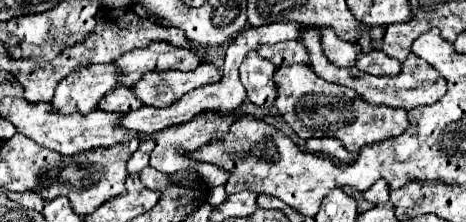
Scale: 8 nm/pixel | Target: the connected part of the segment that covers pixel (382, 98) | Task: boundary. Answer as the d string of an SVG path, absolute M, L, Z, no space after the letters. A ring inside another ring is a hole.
M304 30L300 42L310 50L310 60L312 60L312 70L324 78L326 82L334 82L340 86L348 86L352 90L358 92L358 96L372 104L372 106L390 106L390 108L404 108L404 110L412 110L416 106L428 106L438 102L444 94L446 94L446 82L444 78L440 78L440 74L436 74L436 70L432 70L432 66L428 66L428 62L424 62L422 58L416 58L414 54L410 54L408 62L404 62L400 76L396 78L376 78L370 74L364 74L362 70L354 68L354 70L340 70L338 66L332 66L322 52L320 46L320 34L316 34L316 30Z

